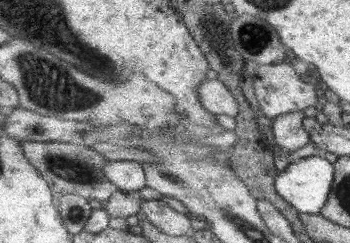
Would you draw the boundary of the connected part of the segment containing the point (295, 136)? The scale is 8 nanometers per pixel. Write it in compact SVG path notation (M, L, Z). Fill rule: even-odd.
M290 112L272 119L275 139L284 150L299 150L313 142L309 132L304 127L305 114Z

